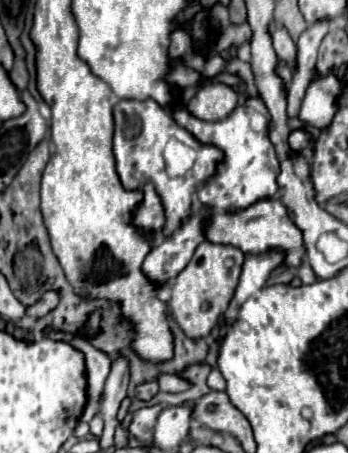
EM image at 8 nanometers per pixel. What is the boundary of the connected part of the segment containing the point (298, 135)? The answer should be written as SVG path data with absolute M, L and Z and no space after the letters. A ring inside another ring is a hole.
M294 130L294 132L290 132L288 144L290 144L290 148L296 150L296 152L302 152L306 146L310 146L310 148L314 146L314 142L312 142L310 136L308 136L308 132L304 132L304 130Z

